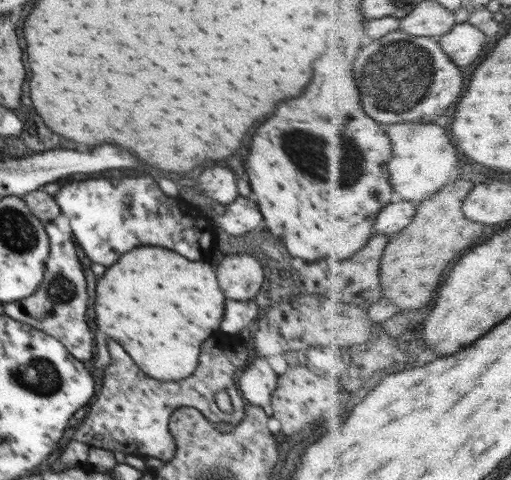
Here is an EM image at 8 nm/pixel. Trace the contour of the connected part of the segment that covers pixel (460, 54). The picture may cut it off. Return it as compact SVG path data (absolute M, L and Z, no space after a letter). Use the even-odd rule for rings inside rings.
M458 22L453 31L440 41L456 64L470 66L482 56L488 38L489 36L481 28L471 22Z

